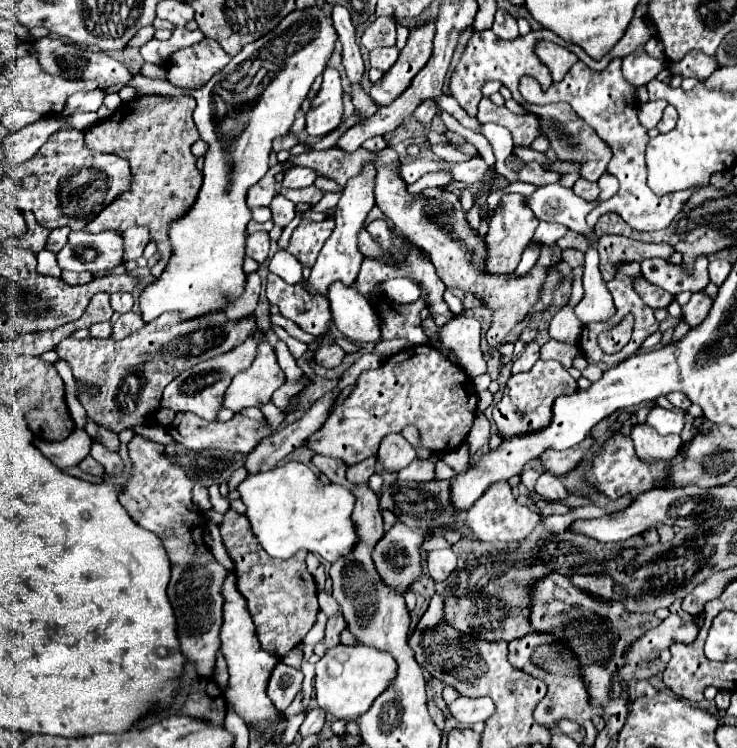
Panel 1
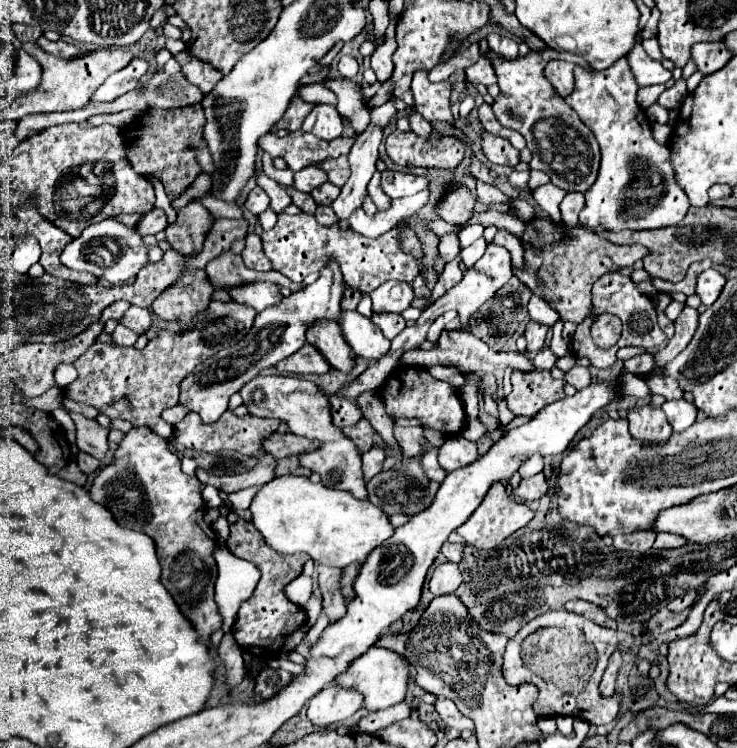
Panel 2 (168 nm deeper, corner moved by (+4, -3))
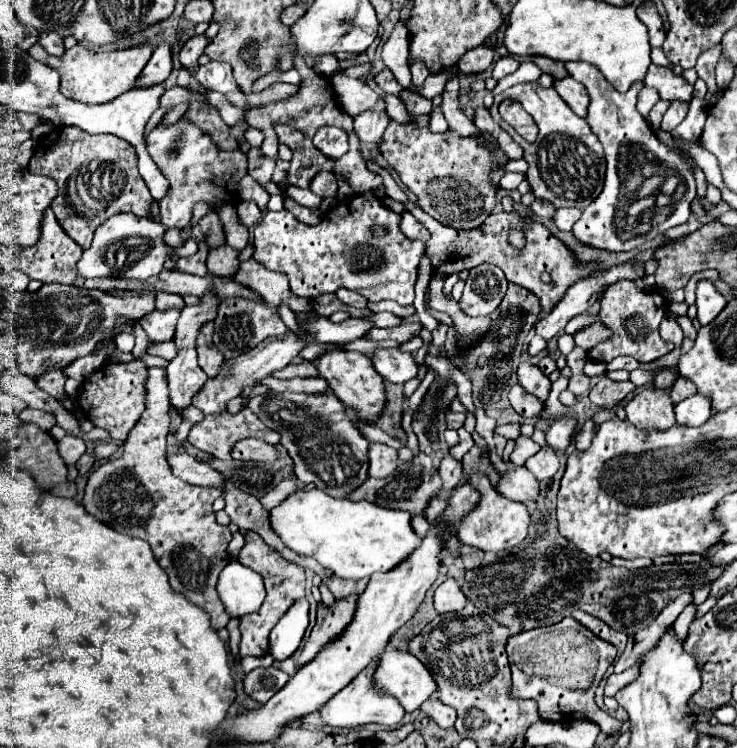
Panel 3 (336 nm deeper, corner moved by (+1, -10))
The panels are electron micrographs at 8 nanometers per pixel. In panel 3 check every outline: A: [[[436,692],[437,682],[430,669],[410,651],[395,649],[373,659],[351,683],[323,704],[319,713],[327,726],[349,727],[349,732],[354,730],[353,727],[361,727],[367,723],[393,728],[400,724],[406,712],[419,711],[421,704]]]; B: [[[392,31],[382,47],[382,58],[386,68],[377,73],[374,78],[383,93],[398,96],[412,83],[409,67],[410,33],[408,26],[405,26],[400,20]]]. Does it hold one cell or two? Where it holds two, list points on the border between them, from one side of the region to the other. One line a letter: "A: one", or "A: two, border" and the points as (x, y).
A: two, border (380, 658), (374, 672), (373, 683), (379, 689), (391, 694), (405, 712)
B: two, border (386, 68), (391, 71), (404, 88)

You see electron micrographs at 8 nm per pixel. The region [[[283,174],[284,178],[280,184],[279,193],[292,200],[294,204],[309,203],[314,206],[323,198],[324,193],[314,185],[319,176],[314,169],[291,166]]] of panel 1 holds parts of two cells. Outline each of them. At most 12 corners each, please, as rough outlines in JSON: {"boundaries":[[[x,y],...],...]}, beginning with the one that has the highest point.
{"boundaries":[[[291,166],[280,187],[311,187],[319,176],[314,169]],[[315,185],[303,189],[279,188],[294,204],[317,205],[324,193]]]}

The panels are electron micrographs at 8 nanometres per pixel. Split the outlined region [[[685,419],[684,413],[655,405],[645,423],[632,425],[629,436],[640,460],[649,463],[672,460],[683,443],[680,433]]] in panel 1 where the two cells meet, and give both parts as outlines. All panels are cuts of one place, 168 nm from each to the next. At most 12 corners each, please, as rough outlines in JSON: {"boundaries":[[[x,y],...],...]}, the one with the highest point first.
{"boundaries":[[[655,405],[645,423],[660,435],[680,435],[684,413]],[[646,423],[630,437],[641,461],[672,460],[682,445],[678,434],[660,435]]]}

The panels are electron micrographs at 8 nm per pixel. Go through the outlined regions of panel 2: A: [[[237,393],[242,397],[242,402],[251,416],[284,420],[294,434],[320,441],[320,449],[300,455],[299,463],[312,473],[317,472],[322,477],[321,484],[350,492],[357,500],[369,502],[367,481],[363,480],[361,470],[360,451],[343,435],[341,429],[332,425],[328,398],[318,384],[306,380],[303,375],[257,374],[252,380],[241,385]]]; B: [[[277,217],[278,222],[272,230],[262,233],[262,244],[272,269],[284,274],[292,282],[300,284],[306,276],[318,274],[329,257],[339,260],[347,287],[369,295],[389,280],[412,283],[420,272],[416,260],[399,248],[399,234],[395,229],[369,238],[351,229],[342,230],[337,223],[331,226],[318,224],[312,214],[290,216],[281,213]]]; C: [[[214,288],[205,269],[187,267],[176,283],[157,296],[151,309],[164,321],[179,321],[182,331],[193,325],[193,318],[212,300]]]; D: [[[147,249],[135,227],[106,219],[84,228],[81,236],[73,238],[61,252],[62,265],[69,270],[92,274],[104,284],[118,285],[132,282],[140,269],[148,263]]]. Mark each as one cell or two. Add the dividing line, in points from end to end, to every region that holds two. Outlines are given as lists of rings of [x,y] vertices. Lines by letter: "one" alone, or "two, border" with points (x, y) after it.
A: one
B: one
C: one
D: one

